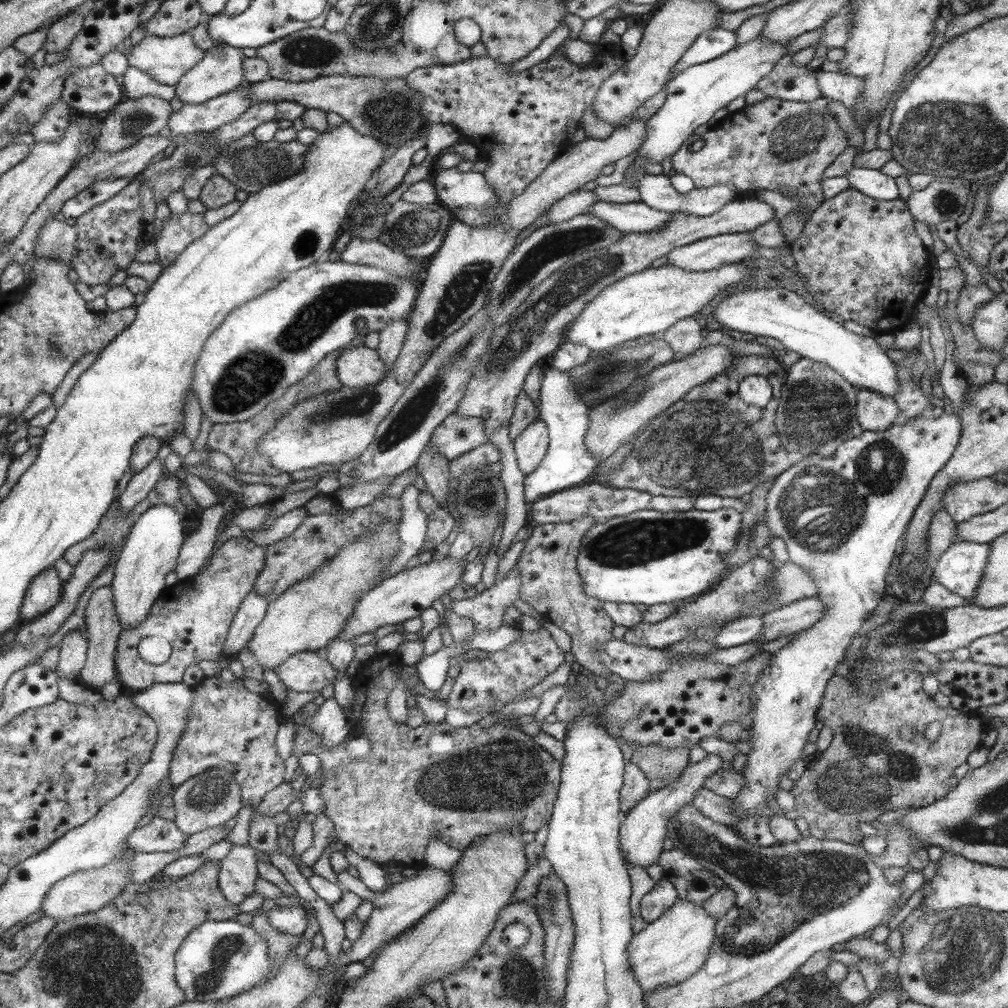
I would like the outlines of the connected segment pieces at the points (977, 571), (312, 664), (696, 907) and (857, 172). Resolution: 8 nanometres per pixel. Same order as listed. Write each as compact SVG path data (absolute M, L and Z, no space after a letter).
M957 542L934 566L932 580L973 602L991 556L990 544Z
M323 651L297 652L273 671L279 680L294 692L320 692L322 688L329 684L337 684L338 674L341 673L336 671L332 664L324 658Z
M680 898L660 919L633 936L629 965L642 992L654 992L688 980L704 963L714 942L716 919L702 904Z
M852 167L845 174L852 189L865 192L876 200L896 200L899 190L895 178L884 174L881 169Z

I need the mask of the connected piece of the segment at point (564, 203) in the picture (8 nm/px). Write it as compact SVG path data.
M582 190L575 191L573 194L568 194L565 198L551 204L550 208L542 214L543 218L550 220L550 225L560 224L565 220L570 220L578 215L583 215L587 210L596 204L594 192Z

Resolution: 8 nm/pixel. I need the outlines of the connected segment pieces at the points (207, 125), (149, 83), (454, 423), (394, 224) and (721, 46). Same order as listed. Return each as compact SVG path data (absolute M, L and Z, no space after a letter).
M243 80L239 86L233 88L232 91L220 96L215 96L204 104L184 103L184 106L179 111L171 114L168 122L168 126L172 132L170 136L176 140L176 138L182 136L184 133L193 133L196 131L210 132L240 118L246 110L253 105L249 86L251 86L251 82Z
M130 67L124 82L126 99L137 99L143 96L157 96L162 100L171 100L175 97L175 86L162 84L150 73L138 67Z
M450 415L433 433L428 445L434 452L452 461L486 443L486 428L477 418Z
M402 199L394 202L387 215L385 230L380 236L386 245L409 257L431 258L444 242L447 230L454 222L453 215L445 205L440 202L429 205L417 205Z
M722 27L703 32L693 47L682 56L681 61L673 68L679 73L690 66L711 62L720 56L726 55L736 47L737 32Z

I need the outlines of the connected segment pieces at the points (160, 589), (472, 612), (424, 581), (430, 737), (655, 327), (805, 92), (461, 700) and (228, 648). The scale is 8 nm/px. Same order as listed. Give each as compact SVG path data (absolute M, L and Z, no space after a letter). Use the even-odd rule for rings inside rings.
M156 505L143 512L130 532L130 540L119 552L116 577L112 582L124 630L140 624L154 601L164 594L164 578L177 570L181 548L186 541L179 512L170 505Z
M514 565L507 577L484 589L476 596L451 599L452 611L474 623L475 630L492 630L498 633L503 625L504 613L519 598L522 588L520 569Z
M446 556L442 561L430 561L419 564L412 569L401 570L394 576L386 577L379 585L365 592L356 602L353 615L345 622L336 639L353 642L361 634L375 633L380 626L386 624L403 623L410 618L416 618L423 610L430 608L434 600L450 592L460 582L460 575L464 570L466 557L463 560L455 560Z
M382 662L378 663L366 663L353 681L355 691L353 701L349 704L349 707L342 708L344 716L349 718L353 723L353 730L344 737L336 746L325 747L323 745L323 738L315 733L308 725L303 723L303 718L307 716L313 716L320 706L314 704L312 701L306 703L296 714L292 716L294 726L296 726L296 733L294 735L294 744L292 746L291 756L301 756L303 754L315 754L320 760L320 770L315 775L322 777L322 784L319 787L319 791L324 801L323 813L330 822L332 822L334 830L335 842L342 842L346 848L353 850L356 854L370 859L374 864L380 866L387 866L389 864L410 866L413 864L419 864L420 867L424 866L424 855L428 844L432 840L440 839L444 844L455 848L456 850L464 850L470 846L476 840L477 837L492 834L493 832L501 831L502 829L508 829L520 825L525 832L536 832L542 823L549 822L549 818L553 814L553 808L557 802L557 794L560 791L561 786L561 762L559 762L551 753L546 752L542 745L539 745L530 735L523 733L518 725L492 725L483 727L480 725L472 725L469 727L452 728L451 725L445 720L442 723L423 723L416 728L409 727L406 723L398 723L388 713L386 709L386 702L390 692L398 686L398 682L404 681L408 691L413 691L413 688L421 682L420 676L415 666L409 666L401 662L394 664L394 662L388 662L382 666ZM363 736L370 742L370 752L363 757L354 757L346 751L346 744L352 737Z
M728 263L709 271L689 271L668 264L648 267L645 271L625 276L589 302L581 315L573 320L568 341L602 352L626 341L662 334L682 318L698 314L726 288L734 288L750 276L750 272L748 263Z
M792 54L784 56L777 68L757 84L757 90L770 98L807 102L824 96L817 71L839 72L840 65L825 59L820 69L810 69L792 60Z
M543 627L535 633L521 629L521 636L506 650L490 652L490 655L482 660L478 658L460 663L461 670L446 699L447 706L449 709L483 709L491 707L495 700L508 704L511 700L527 698L527 690L542 682L549 674L553 674L566 660L564 653Z
M255 590L241 602L230 625L222 652L215 660L218 674L228 669L232 660L237 659L239 653L246 647L247 642L253 638L256 628L268 613L269 604L270 602L264 600Z

